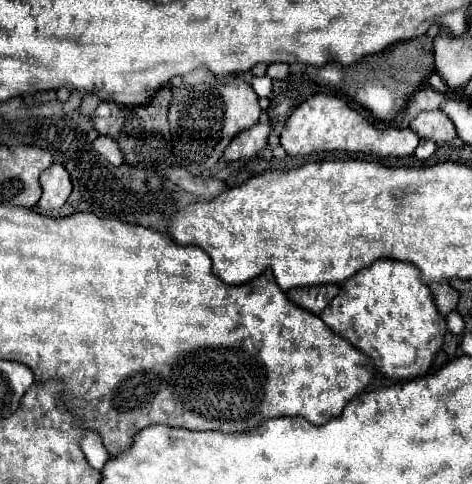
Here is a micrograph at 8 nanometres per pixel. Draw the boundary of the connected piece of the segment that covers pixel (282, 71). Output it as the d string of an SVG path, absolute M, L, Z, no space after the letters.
M277 62L277 64L269 64L267 68L267 76L269 78L285 78L289 74L289 64L283 64L283 62Z

